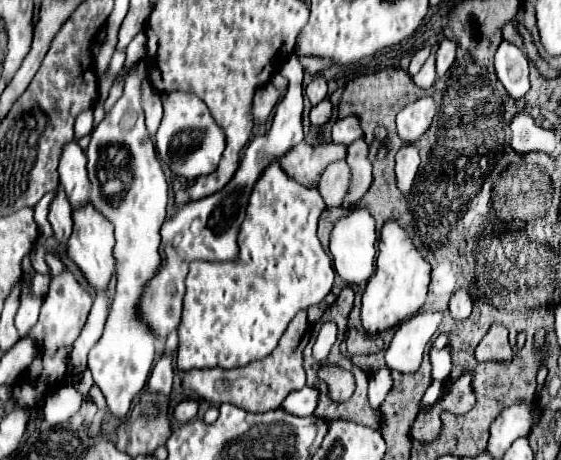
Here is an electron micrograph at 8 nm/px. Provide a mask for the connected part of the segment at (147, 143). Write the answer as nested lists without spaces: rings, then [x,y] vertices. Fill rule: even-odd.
[[[141,62],[131,76],[135,76],[135,90],[127,88],[117,104],[105,114],[99,126],[91,134],[91,142],[87,148],[87,170],[93,186],[91,202],[97,210],[101,210],[115,226],[115,262],[117,262],[117,288],[113,306],[105,324],[105,332],[101,340],[89,352],[87,368],[93,374],[95,384],[105,394],[109,412],[123,420],[129,410],[133,398],[143,390],[153,358],[155,358],[155,336],[145,328],[141,320],[137,320],[137,302],[141,298],[143,286],[155,276],[161,256],[159,256],[159,228],[167,216],[167,182],[161,170],[161,164],[155,154],[155,146],[147,134],[143,108],[139,100],[139,84],[147,74],[145,62]],[[117,180],[121,182],[121,194],[105,196],[103,182]]]

